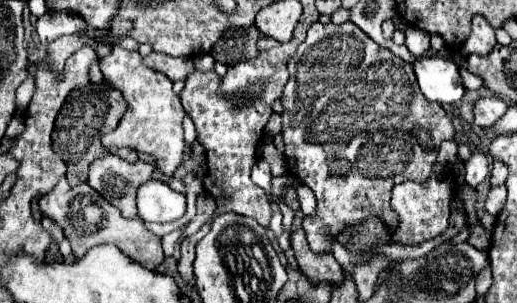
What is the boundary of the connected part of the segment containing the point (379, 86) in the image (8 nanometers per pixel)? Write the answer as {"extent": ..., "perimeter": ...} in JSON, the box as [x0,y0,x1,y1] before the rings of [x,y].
{"extent":[281,21,457,255],"perimeter":[[[351,21],[341,25],[313,23],[307,31],[307,39],[289,61],[289,75],[281,97],[283,155],[289,171],[293,171],[317,199],[315,215],[309,215],[303,221],[311,249],[321,255],[331,253],[331,241],[347,225],[361,223],[367,217],[379,217],[385,227],[395,227],[399,219],[395,219],[395,213],[389,207],[391,189],[403,181],[427,181],[433,173],[439,145],[457,135],[445,109],[439,103],[427,101],[419,91],[411,63],[405,63],[391,51],[379,47]]]}

